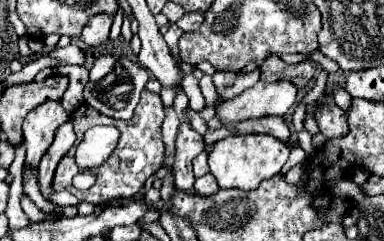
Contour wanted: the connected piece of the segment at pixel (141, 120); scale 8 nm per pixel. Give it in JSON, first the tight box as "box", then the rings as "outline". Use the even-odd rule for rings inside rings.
{"box":[52,91,164,203],"outline":[[[142,91],[140,103],[136,107],[136,115],[132,117],[132,121],[120,121],[120,119],[110,119],[102,113],[98,113],[96,109],[92,109],[88,103],[82,103],[74,113],[72,113],[72,123],[74,123],[74,131],[78,141],[82,139],[82,135],[94,127],[94,125],[114,125],[120,129],[120,141],[116,151],[96,169],[92,169],[96,173],[96,183],[92,187],[92,191],[88,193],[80,193],[78,189],[72,187],[72,177],[78,173],[78,165],[74,161],[74,153],[76,147],[72,147],[68,151],[68,155],[58,163],[54,179],[52,179],[52,189],[60,191],[66,189],[72,195],[76,195],[80,201],[90,201],[90,203],[102,203],[106,199],[116,199],[116,197],[132,197],[136,195],[142,185],[146,183],[148,177],[152,177],[164,161],[164,143],[162,143],[162,135],[160,135],[160,123],[164,119],[164,109],[162,109],[162,99],[158,93],[150,93],[150,91]]]}

